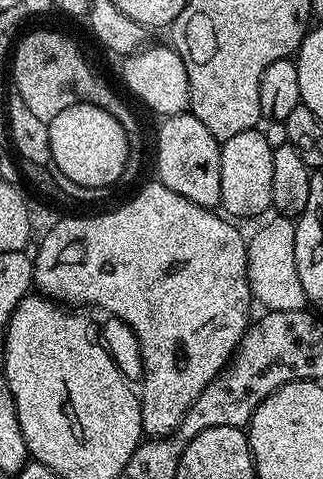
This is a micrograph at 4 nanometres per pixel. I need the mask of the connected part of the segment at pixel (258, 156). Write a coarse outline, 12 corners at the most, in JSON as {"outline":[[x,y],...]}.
{"outline":[[258,128],[221,143],[221,209],[269,211],[274,149]]}

